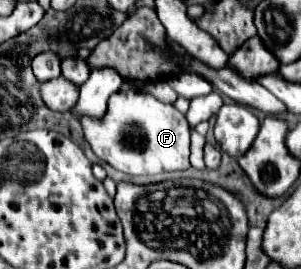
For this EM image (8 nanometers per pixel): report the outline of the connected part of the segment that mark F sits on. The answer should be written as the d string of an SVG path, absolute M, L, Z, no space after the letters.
M117 91L109 99L103 121L91 117L81 117L79 121L93 153L117 171L127 175L155 175L185 171L189 167L189 123L173 105L161 103L153 95Z

